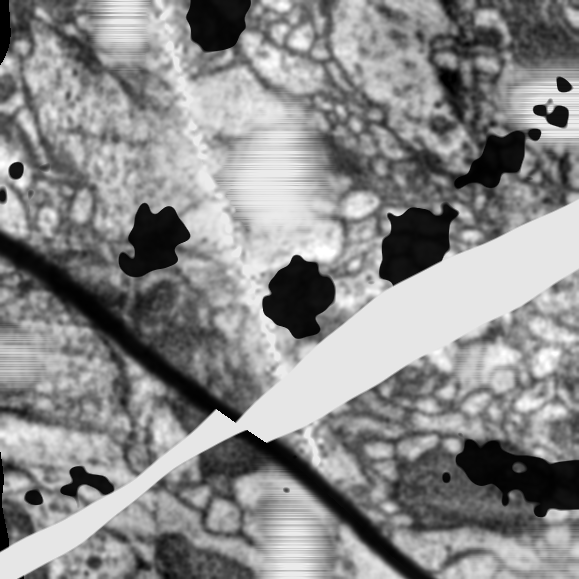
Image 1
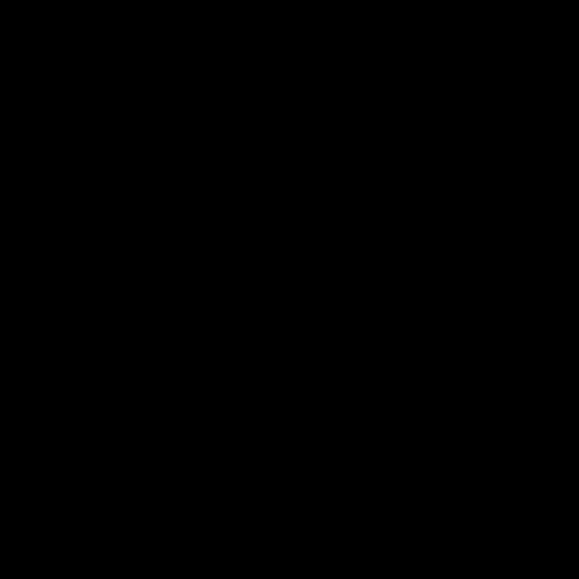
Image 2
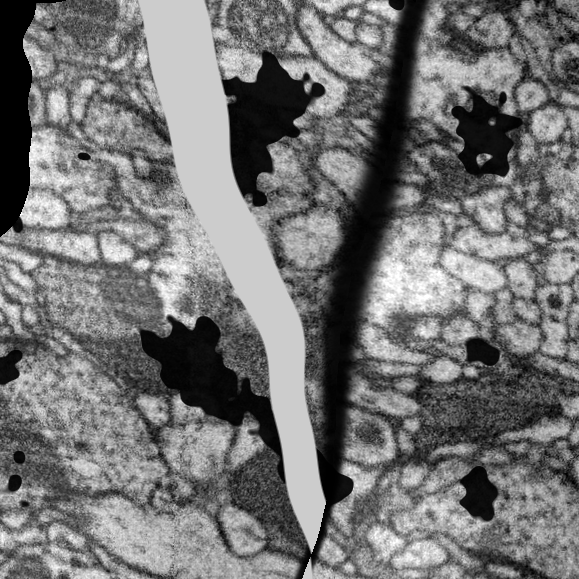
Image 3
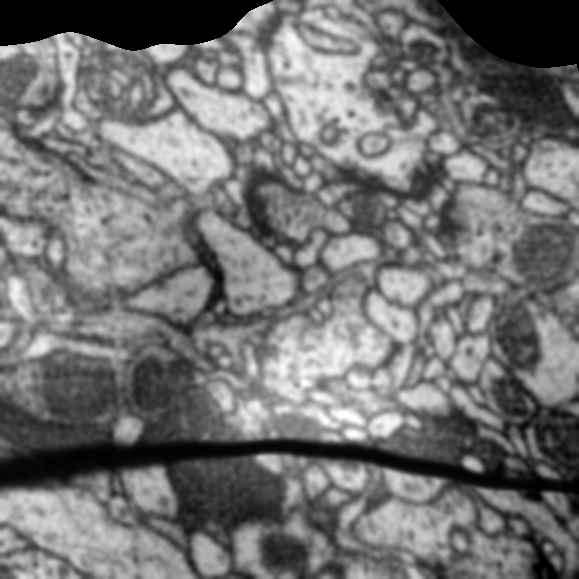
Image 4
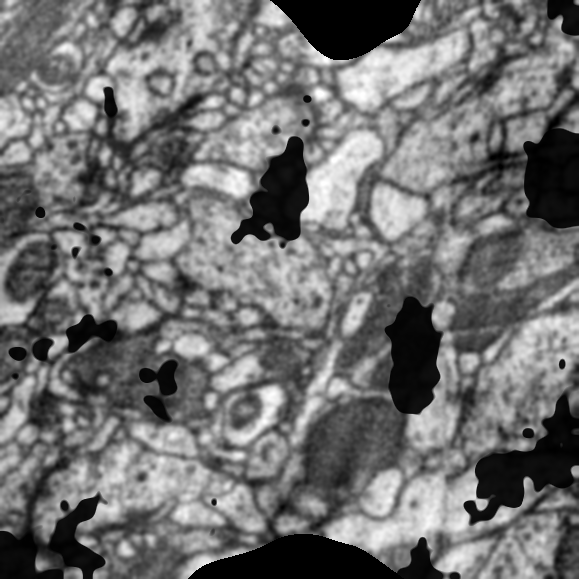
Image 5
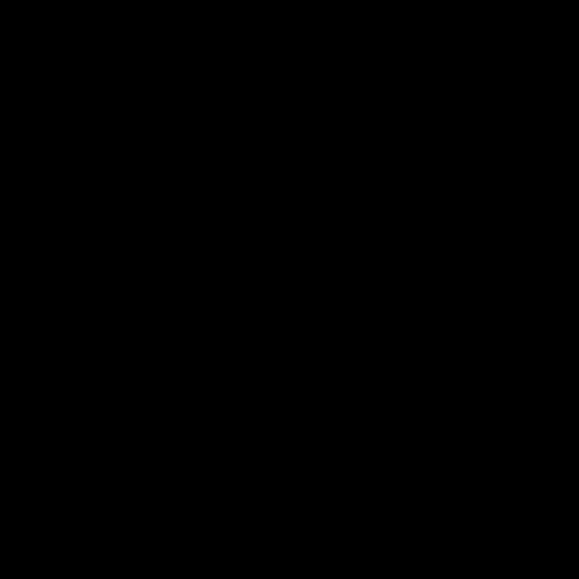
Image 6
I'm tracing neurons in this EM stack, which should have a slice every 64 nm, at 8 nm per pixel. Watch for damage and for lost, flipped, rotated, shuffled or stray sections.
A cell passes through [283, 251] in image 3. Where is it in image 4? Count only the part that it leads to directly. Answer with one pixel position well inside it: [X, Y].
[185, 296]

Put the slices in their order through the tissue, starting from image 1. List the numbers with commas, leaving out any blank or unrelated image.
1, 4, 5, 3

